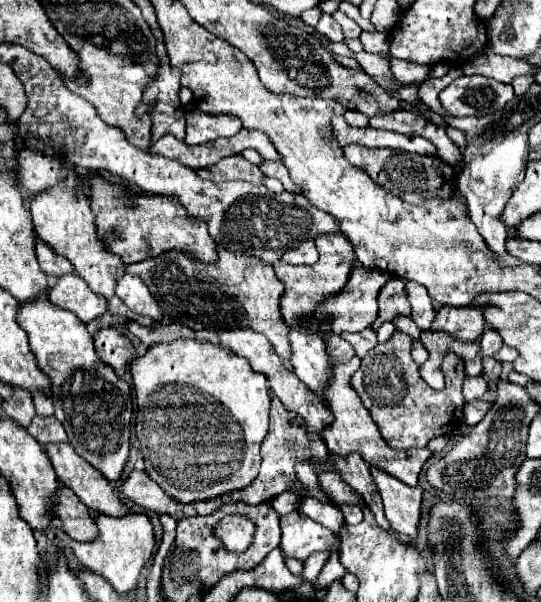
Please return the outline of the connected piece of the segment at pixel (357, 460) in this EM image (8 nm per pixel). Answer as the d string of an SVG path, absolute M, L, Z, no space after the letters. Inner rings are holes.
M356 453L350 455L350 457L338 457L338 455L330 455L330 459L336 461L338 465L338 471L342 473L344 481L354 485L358 493L364 495L364 501L368 505L368 509L374 513L378 525L382 529L390 529L390 523L388 519L384 517L384 509L382 509L382 499L380 499L380 493L378 493L378 487L374 485L374 479L370 475L370 469L368 465L362 461L362 457L358 457Z

